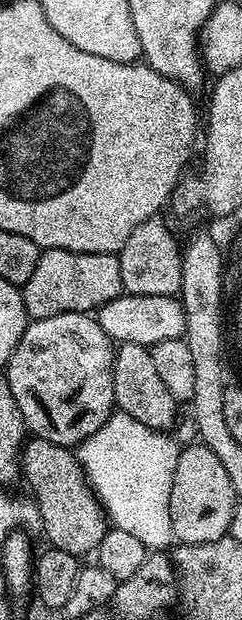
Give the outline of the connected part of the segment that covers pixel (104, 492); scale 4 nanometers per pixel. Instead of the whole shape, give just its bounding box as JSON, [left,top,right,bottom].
[77,411,180,551]

